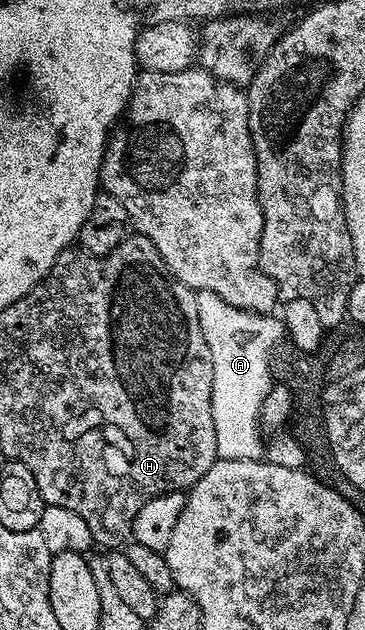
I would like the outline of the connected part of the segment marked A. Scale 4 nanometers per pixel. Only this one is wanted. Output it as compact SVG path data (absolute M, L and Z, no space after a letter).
M208 290L196 293L197 316L201 320L201 332L209 352L213 356L213 392L211 393L211 411L213 428L217 428L217 452L225 460L262 459L265 454L264 441L261 442L261 423L259 413L265 396L273 385L271 377L271 352L280 345L285 334L282 317L268 314L255 314L252 310L242 310Z

